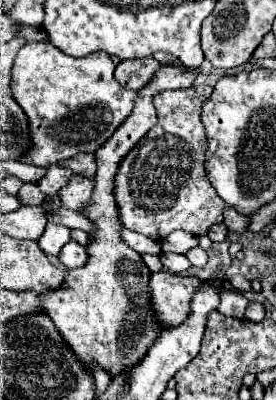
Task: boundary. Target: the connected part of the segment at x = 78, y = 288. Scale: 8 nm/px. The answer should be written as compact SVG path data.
M162 64L154 72L152 80L138 90L138 100L134 102L132 114L108 138L108 142L94 152L98 166L94 176L94 190L90 204L82 210L82 214L94 222L94 230L86 246L88 262L82 268L68 270L64 284L54 292L44 294L44 298L40 300L40 308L46 310L46 314L54 320L56 328L60 330L68 346L76 352L76 356L88 368L98 362L112 378L122 368L136 364L138 358L144 356L146 348L150 348L154 338L162 332L162 328L154 328L154 316L150 316L150 308L146 308L146 288L150 272L140 254L134 252L120 236L122 222L112 194L114 176L124 156L156 124L156 110L152 104L154 94L164 90L186 90L194 86L198 74L198 68L186 68L182 64Z

